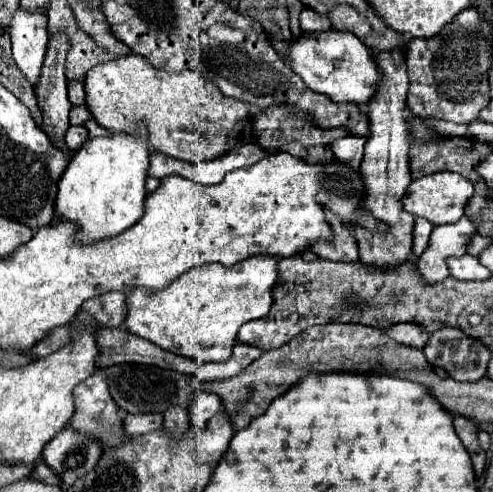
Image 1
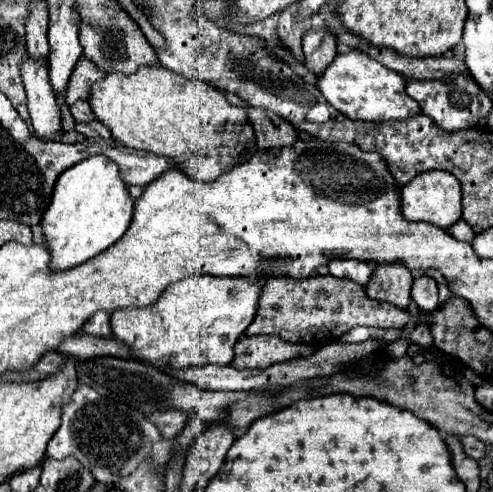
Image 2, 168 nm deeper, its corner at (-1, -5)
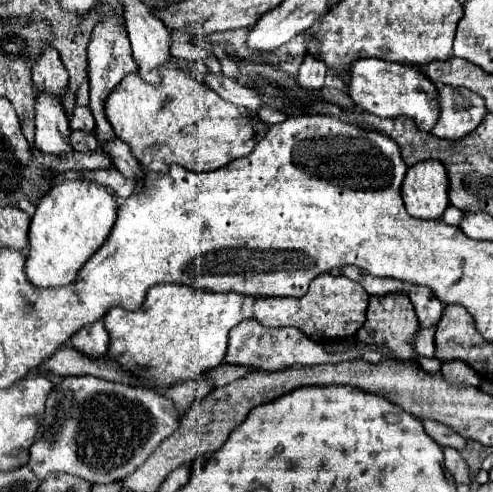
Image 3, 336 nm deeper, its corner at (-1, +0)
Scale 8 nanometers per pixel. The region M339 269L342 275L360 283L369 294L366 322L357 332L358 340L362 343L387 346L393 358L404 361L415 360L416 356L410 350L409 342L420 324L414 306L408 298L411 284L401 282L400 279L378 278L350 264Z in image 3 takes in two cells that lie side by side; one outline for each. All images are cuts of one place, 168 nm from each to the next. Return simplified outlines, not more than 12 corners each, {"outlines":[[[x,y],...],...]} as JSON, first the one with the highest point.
{"outlines":[[[350,264],[339,268],[371,295],[408,294],[411,284],[378,278]],[[404,292],[369,296],[362,343],[415,360],[418,316]]]}

